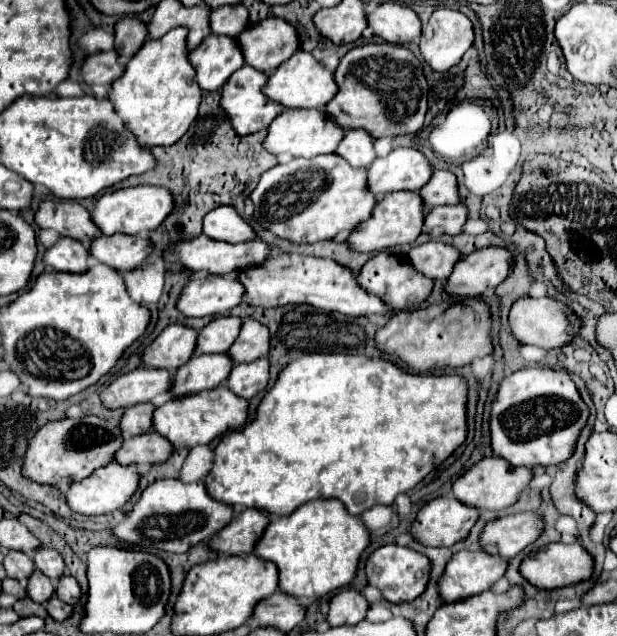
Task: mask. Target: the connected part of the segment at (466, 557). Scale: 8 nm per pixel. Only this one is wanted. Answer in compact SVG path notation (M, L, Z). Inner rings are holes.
M481 548L479 550L461 550L449 560L449 564L441 576L441 598L445 602L455 602L455 600L463 600L467 596L475 596L475 594L491 588L499 578L505 576L505 572L507 572L507 560L501 558L499 554L493 556Z

